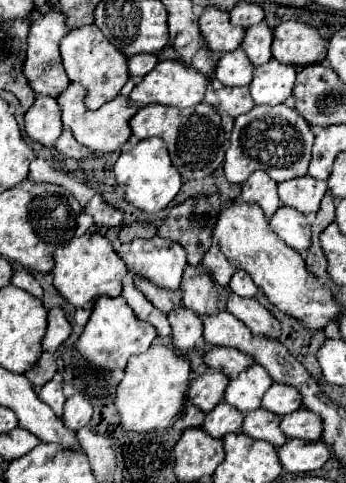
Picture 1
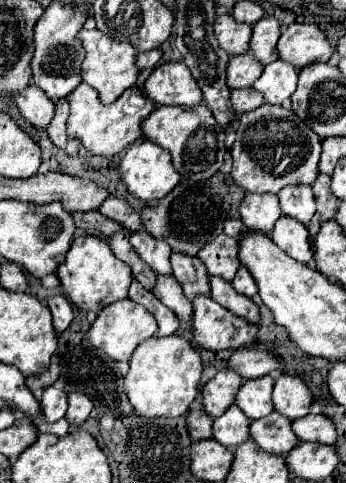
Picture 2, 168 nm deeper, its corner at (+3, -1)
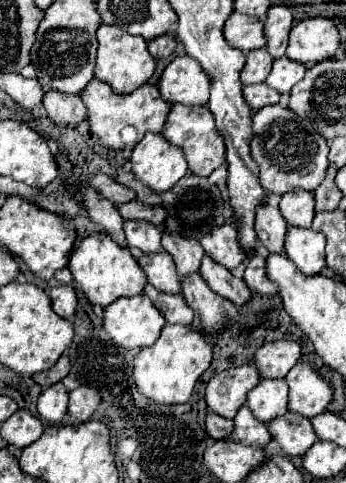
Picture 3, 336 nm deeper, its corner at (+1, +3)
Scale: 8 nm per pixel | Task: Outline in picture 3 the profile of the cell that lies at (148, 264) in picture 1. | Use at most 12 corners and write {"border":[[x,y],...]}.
{"border":[[125,220],[129,248],[161,250],[161,230],[145,220]]}

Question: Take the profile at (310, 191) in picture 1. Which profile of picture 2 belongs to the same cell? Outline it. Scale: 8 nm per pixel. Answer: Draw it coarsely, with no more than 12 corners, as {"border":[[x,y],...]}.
{"border":[[311,186],[279,190],[281,210],[307,224],[315,214]]}

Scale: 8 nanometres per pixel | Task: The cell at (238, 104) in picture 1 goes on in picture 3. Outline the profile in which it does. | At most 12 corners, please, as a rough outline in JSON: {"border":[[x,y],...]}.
{"border":[[267,84],[245,86],[247,104],[257,112],[277,104],[281,94]]}

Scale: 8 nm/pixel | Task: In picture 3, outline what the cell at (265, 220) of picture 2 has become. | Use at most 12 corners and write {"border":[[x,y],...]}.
{"border":[[269,204],[257,208],[257,238],[271,254],[285,254],[287,222]]}

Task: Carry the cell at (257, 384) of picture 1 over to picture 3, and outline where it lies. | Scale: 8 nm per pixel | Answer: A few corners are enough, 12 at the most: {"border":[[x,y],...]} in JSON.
{"border":[[261,380],[247,394],[265,424],[289,412],[287,382]]}

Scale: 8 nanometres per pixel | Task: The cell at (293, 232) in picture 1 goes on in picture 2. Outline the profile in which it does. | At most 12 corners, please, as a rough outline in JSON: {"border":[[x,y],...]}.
{"border":[[291,216],[275,222],[271,238],[299,262],[313,258],[307,228]]}

